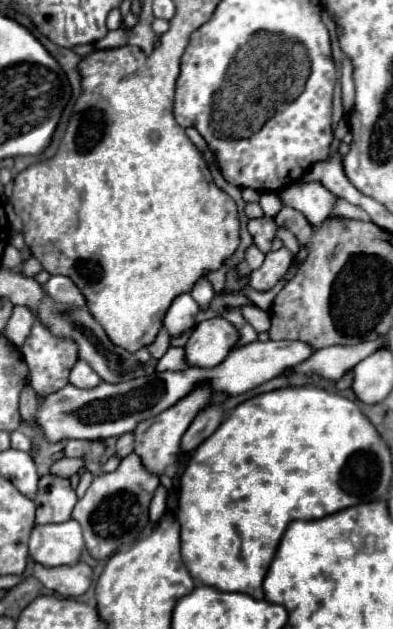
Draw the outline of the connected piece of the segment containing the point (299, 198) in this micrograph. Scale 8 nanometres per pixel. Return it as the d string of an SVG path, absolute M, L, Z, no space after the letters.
M295 182L293 186L279 192L281 204L291 206L307 216L313 226L319 226L327 216L331 216L335 194L331 194L321 182Z

